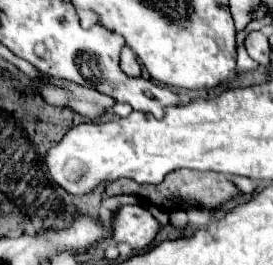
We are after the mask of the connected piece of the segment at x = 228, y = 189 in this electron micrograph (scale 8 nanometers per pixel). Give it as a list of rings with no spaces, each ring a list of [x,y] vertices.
[[[187,169],[169,173],[169,175],[167,175],[167,181],[163,181],[163,185],[139,185],[139,183],[135,183],[135,181],[119,179],[119,181],[115,181],[115,183],[111,183],[111,185],[105,187],[103,199],[109,199],[109,197],[113,197],[113,195],[117,195],[117,193],[131,193],[131,195],[137,195],[137,197],[141,197],[143,201],[149,201],[151,205],[157,205],[159,209],[163,209],[163,211],[167,211],[167,213],[175,211],[179,201],[185,201],[185,203],[187,203],[187,201],[217,203],[215,207],[219,207],[221,203],[227,203],[227,201],[231,201],[231,199],[235,199],[235,197],[241,195],[239,187],[237,187],[231,179],[227,179],[225,175],[221,175],[221,173],[191,173],[191,171],[187,171]]]

